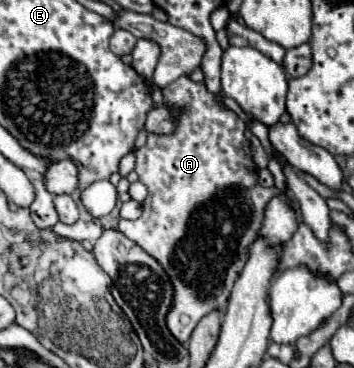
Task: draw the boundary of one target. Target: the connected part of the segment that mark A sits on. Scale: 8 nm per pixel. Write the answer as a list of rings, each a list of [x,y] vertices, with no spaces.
[[[181,76],[173,84],[163,88],[165,104],[175,108],[175,132],[173,134],[149,134],[147,144],[137,150],[135,172],[147,186],[149,194],[143,202],[143,214],[139,220],[119,220],[119,230],[139,244],[147,254],[157,258],[169,274],[175,288],[173,312],[167,316],[167,326],[183,344],[189,340],[195,324],[211,310],[225,310],[233,282],[247,262],[247,246],[257,238],[265,204],[277,194],[277,188],[263,188],[257,184],[257,164],[245,138],[247,124],[227,106],[217,102],[203,84],[191,82]]]

